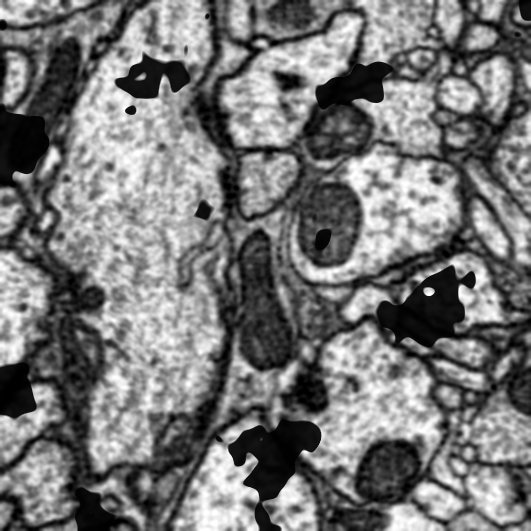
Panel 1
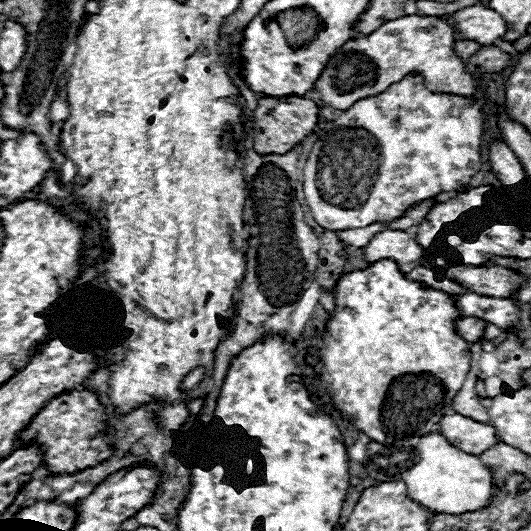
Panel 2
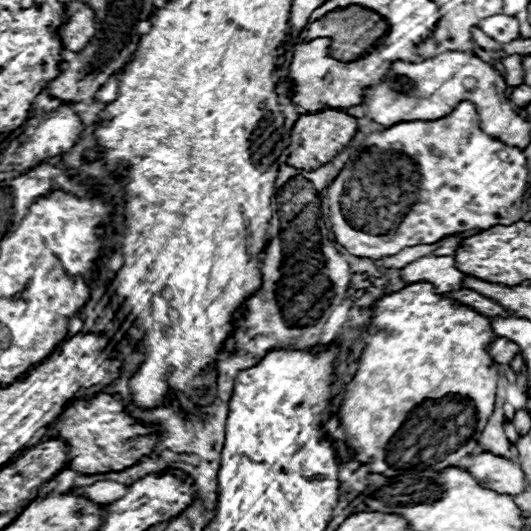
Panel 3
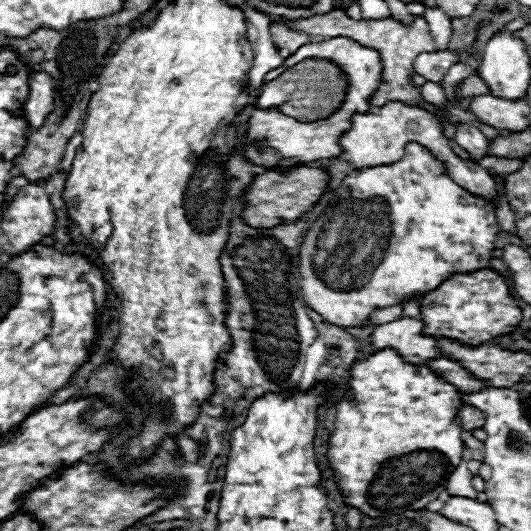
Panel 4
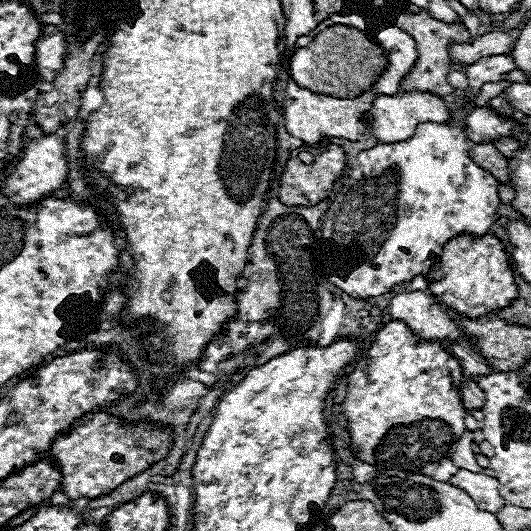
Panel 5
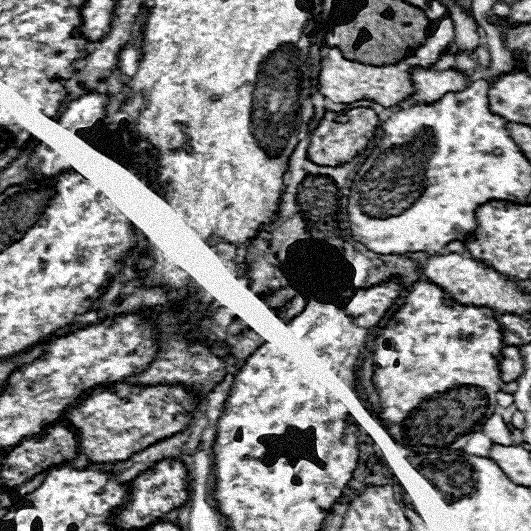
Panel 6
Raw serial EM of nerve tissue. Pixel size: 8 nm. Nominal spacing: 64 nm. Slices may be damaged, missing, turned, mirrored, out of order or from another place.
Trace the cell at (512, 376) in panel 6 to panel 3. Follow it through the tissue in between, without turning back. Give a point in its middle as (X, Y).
(502, 350)

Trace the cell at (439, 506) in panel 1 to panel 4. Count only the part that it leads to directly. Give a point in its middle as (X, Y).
(481, 517)

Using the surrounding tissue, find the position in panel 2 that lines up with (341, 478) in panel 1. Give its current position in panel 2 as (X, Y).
(362, 417)

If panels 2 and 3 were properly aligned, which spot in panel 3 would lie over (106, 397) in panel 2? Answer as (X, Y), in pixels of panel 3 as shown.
(124, 405)

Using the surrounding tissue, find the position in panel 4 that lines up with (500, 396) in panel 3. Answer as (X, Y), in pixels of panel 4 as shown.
(464, 452)

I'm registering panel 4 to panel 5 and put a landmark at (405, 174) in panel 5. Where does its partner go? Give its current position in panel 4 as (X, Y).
(399, 198)

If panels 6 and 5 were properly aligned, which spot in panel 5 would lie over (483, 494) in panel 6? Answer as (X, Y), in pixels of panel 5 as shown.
(453, 523)

